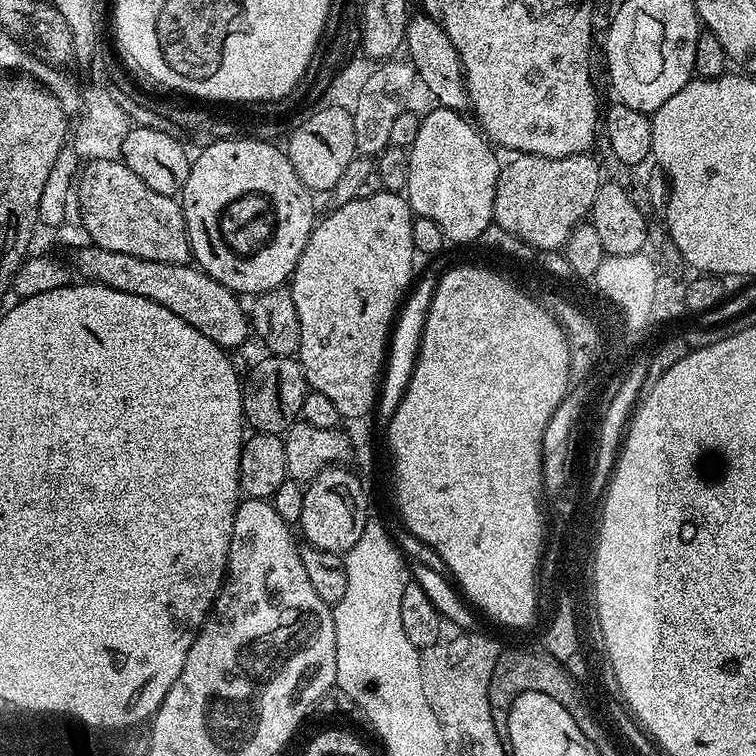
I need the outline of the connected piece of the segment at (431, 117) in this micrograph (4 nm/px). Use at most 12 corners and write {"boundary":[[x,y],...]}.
{"boundary":[[455,108],[420,116],[406,199],[445,241],[494,223],[501,161]]}

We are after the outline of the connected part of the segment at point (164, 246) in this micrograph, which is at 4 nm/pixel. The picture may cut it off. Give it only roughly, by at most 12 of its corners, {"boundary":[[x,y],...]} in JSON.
{"boundary":[[119,159],[74,196],[97,248],[189,263],[184,210]]}

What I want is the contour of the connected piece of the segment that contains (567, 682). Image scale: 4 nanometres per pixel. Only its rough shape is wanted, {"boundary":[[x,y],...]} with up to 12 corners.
{"boundary":[[503,651],[490,678],[495,730],[509,728],[509,707],[540,692],[586,716],[584,699],[561,663]]}

